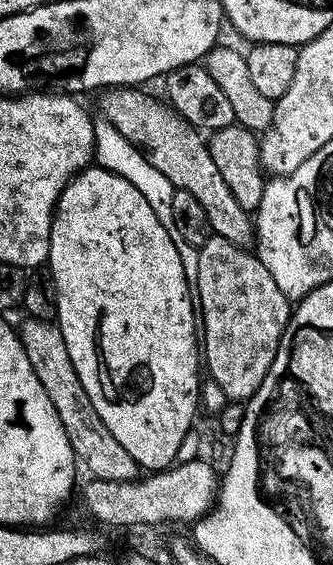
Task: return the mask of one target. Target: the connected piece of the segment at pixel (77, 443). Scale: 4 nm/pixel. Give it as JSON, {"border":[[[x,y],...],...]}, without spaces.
{"border":[[[27,317],[24,320],[23,324],[18,324],[17,334],[25,349],[25,357],[29,359],[38,381],[53,402],[53,407],[57,409],[66,436],[69,437],[70,447],[80,464],[84,464],[89,471],[87,473],[96,479],[123,482],[138,478],[141,473],[139,464],[106,428],[81,385],[69,358],[69,349],[65,349],[65,337],[61,337],[61,329],[54,322],[45,319]]]}

